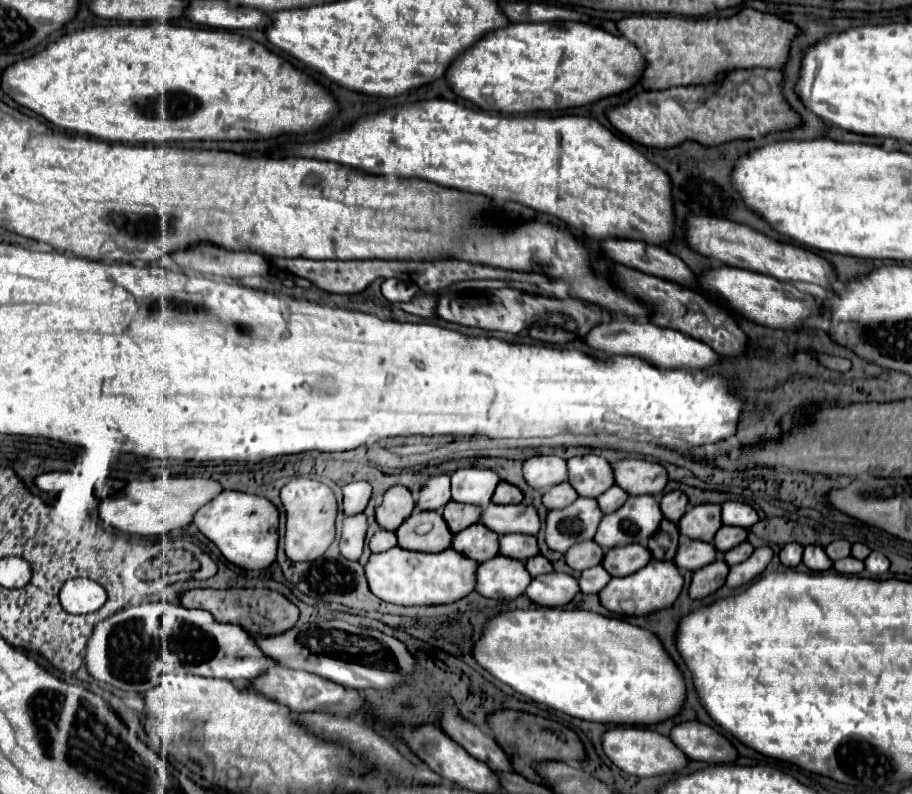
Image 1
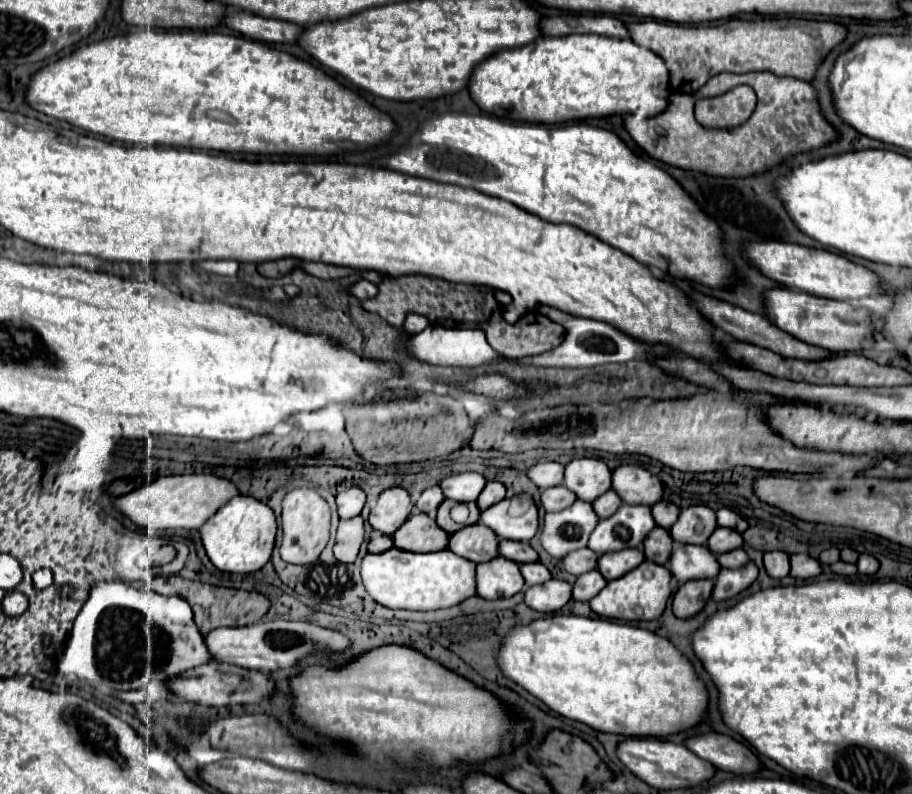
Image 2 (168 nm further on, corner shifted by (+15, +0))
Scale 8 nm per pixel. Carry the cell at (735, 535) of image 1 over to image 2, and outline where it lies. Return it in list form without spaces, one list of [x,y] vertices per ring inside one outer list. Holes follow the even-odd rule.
[[[717,527],[713,531],[713,535],[709,537],[709,549],[715,555],[721,555],[721,553],[727,553],[727,551],[733,551],[733,549],[739,549],[743,545],[745,545],[743,537],[737,531],[725,529],[725,527]]]

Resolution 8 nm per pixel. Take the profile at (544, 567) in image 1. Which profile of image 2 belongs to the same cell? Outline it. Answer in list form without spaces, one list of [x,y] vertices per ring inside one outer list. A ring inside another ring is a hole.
[[[543,563],[521,565],[521,573],[523,573],[523,577],[525,577],[527,587],[531,587],[531,585],[539,585],[539,583],[545,583],[545,581],[551,579],[551,573],[549,573],[549,569],[547,569]]]

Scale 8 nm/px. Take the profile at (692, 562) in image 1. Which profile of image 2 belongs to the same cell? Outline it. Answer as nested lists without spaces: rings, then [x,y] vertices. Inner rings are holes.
[[[673,543],[669,569],[679,583],[685,583],[691,579],[715,579],[721,565],[717,565],[715,555],[707,547]]]

